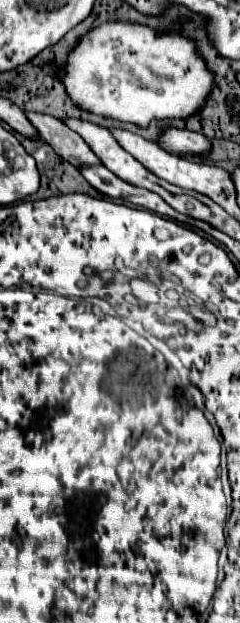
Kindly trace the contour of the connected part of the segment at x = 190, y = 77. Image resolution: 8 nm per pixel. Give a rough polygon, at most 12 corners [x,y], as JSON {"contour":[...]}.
{"contour":[[106,22],[66,60],[78,106],[142,128],[214,86],[188,38]]}

